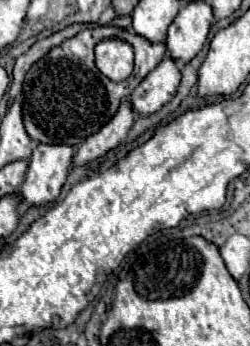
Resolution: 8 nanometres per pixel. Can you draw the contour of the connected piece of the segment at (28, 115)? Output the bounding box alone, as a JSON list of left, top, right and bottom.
[22,26,166,150]

